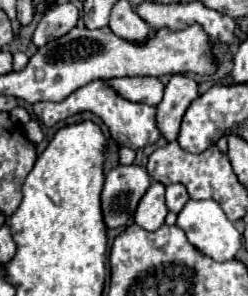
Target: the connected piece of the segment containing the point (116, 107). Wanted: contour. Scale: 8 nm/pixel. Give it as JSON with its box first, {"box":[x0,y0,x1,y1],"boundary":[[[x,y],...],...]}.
{"box":[34,81,162,149],"boundary":[[[92,81],[86,87],[78,87],[78,91],[70,93],[64,101],[58,101],[58,103],[50,103],[50,101],[34,103],[34,113],[46,127],[52,127],[58,121],[62,121],[74,113],[80,113],[80,111],[92,111],[94,115],[98,115],[108,125],[110,135],[120,145],[126,145],[130,149],[142,149],[146,145],[154,145],[162,137],[162,133],[156,125],[156,107],[146,105],[146,103],[126,101],[124,97],[116,95],[104,81]]]}

